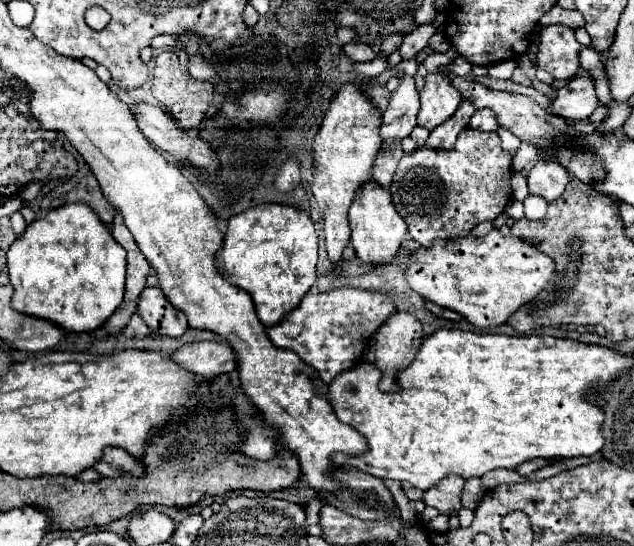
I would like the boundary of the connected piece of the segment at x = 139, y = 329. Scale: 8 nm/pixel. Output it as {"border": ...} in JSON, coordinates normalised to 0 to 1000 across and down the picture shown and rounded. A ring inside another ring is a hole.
{"border":[[[211,573],[205,592],[196,599],[199,617],[230,617],[233,610],[237,610],[237,603],[233,603],[233,595],[224,588],[224,581],[218,573]]]}

